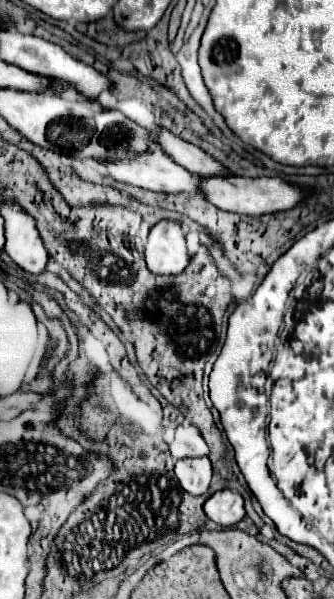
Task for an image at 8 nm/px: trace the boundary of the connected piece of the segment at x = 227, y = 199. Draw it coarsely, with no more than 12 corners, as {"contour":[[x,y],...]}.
{"contour":[[203,176],[201,196],[245,216],[293,208],[281,178]]}

